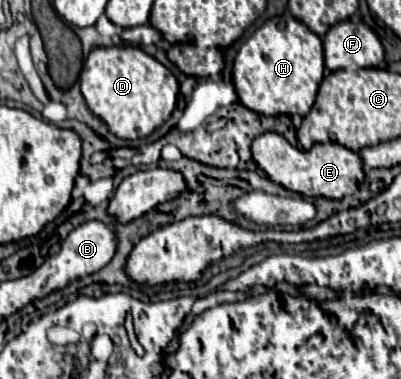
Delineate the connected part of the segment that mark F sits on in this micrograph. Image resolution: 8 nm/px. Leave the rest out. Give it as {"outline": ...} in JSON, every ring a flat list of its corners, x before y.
{"outline":[[343,20,323,36,325,66,329,70,373,68,383,62,383,46,377,34,363,22]]}

